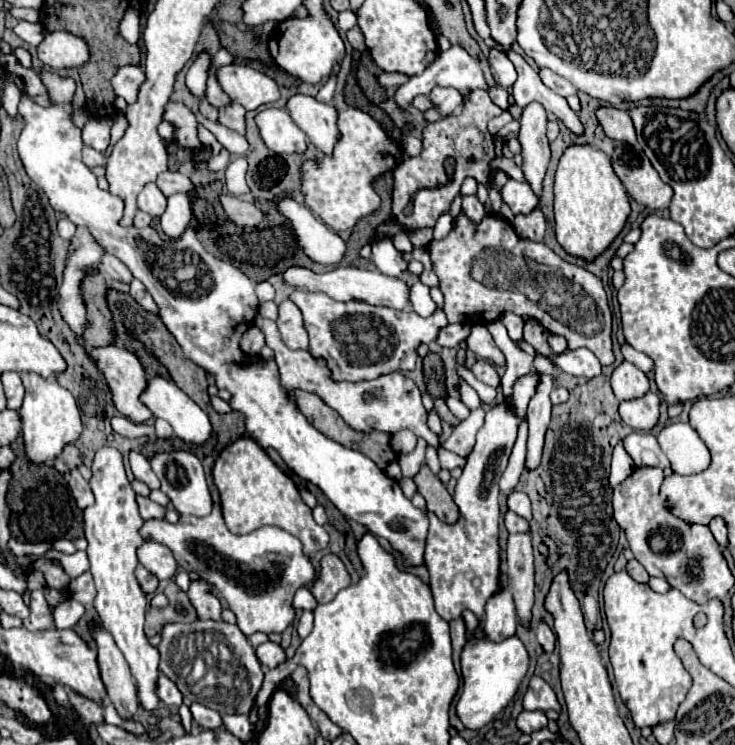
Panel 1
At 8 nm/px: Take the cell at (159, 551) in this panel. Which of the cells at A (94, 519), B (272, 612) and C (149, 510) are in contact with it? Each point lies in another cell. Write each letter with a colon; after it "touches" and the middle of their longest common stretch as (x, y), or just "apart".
A: touches (136, 552)
B: touches (166, 547)
C: apart

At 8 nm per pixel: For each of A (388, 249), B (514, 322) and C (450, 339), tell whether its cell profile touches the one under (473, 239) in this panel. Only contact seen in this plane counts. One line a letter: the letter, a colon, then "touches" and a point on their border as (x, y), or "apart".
A: apart
B: touches (512, 313)
C: touches (461, 323)

